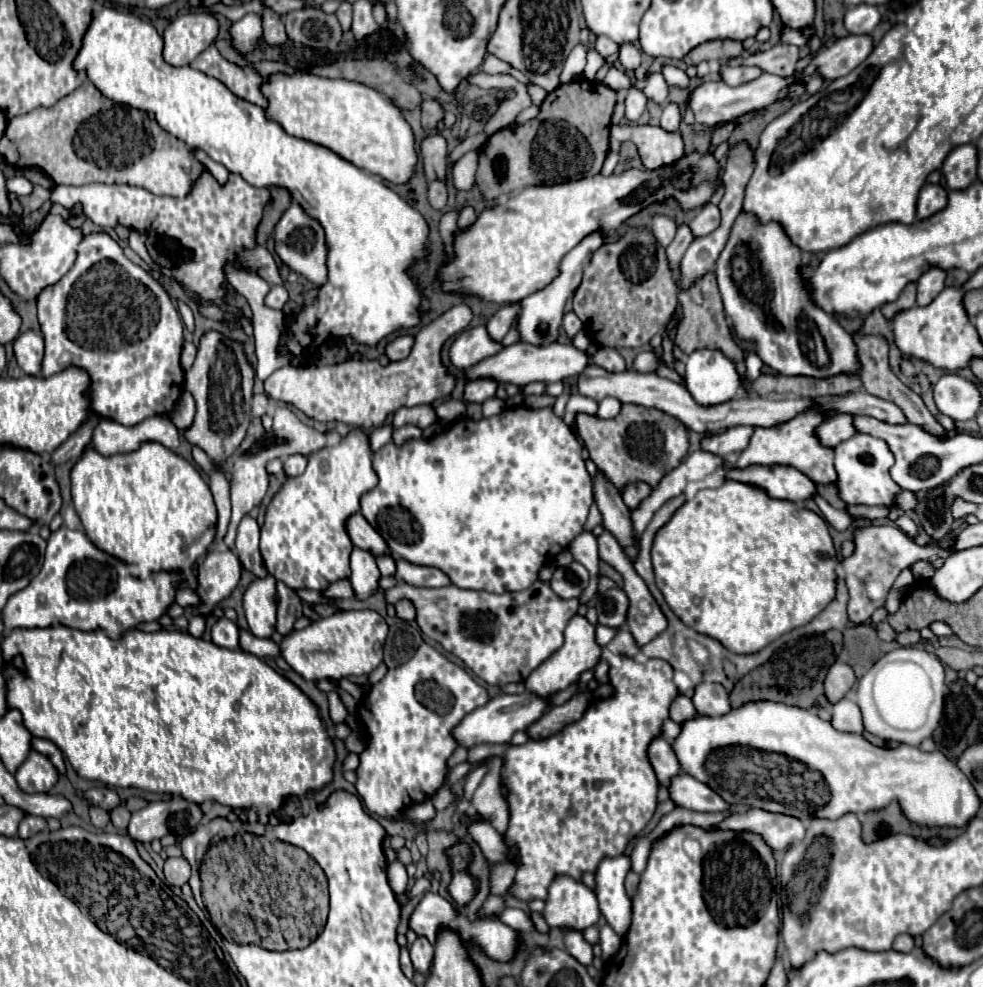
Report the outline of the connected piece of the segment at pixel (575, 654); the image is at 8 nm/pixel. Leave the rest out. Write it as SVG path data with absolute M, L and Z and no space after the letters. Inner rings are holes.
M579 614L573 616L565 628L565 644L555 654L551 654L539 668L535 668L531 672L531 676L525 680L527 692L541 694L541 698L549 698L551 694L575 684L583 672L595 670L595 666L603 658L603 646L597 642L595 630L597 630L597 626L591 624L585 616L579 616Z

